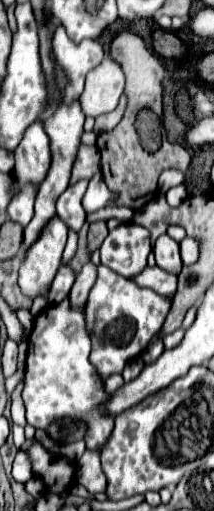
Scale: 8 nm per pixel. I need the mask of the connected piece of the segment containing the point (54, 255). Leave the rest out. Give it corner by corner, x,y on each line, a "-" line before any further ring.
53,217
53,221
45,225
41,237
35,241
33,247
29,247
27,255
23,257
19,271
19,287
25,297
35,299
49,291
61,265
65,241
67,225
59,217

